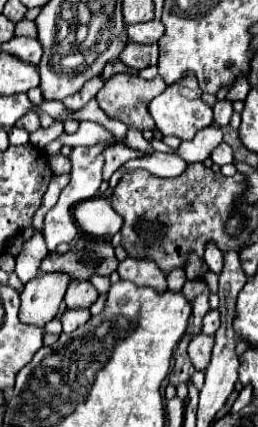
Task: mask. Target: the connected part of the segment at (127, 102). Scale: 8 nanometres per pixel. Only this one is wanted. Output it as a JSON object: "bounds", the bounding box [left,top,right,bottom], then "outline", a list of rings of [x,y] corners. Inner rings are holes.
{"bounds":[96,73,166,131],"outline":[[[122,73],[108,79],[96,99],[108,117],[126,123],[128,127],[136,127],[138,131],[144,131],[156,127],[154,119],[148,113],[148,103],[164,89],[166,83],[162,81],[162,77],[146,81],[142,77]]]}

